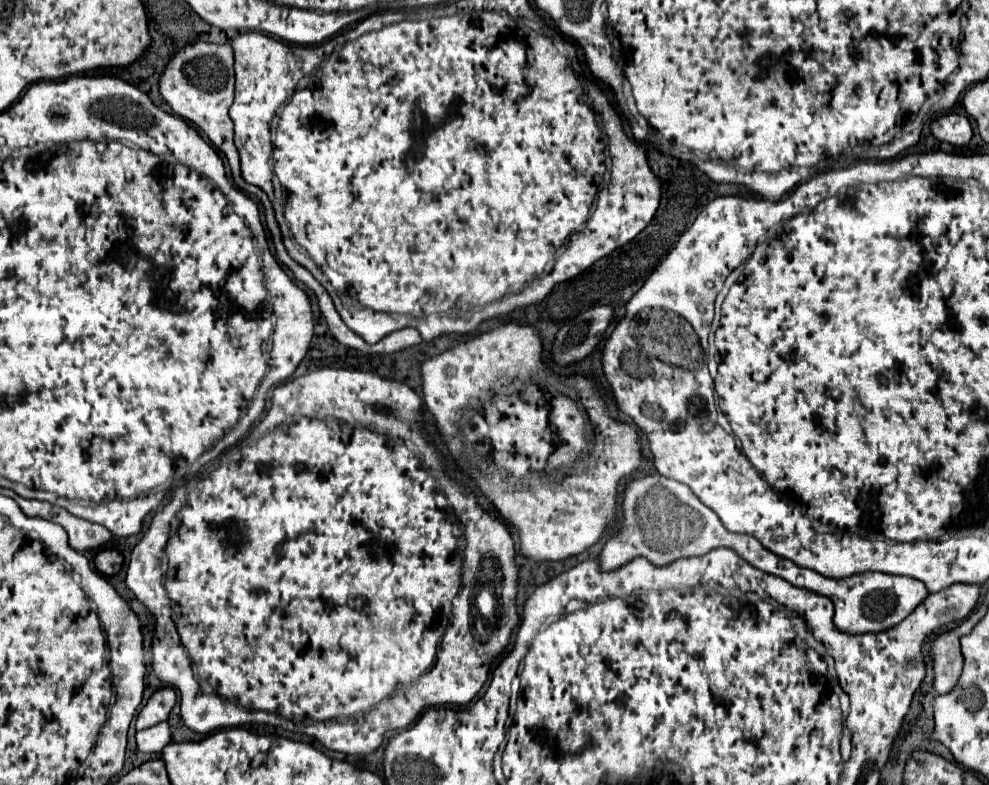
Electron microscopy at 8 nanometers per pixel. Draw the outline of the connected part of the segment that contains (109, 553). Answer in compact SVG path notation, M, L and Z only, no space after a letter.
M105 548L105 550L99 550L97 554L95 554L95 568L101 572L101 574L107 574L107 576L113 576L113 574L117 574L119 570L121 570L121 566L123 566L123 556L117 552L117 550L109 550L109 548Z

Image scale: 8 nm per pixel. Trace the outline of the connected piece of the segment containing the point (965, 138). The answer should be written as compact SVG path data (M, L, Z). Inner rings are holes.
M945 114L941 118L937 118L935 122L931 122L931 134L937 140L949 142L953 146L965 146L969 144L973 130L971 130L971 122L967 116L963 114Z

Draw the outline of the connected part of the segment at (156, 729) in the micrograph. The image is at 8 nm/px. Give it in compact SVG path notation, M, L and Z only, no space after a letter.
M161 722L147 730L137 732L137 748L145 754L161 754L161 750L171 742L169 724Z

